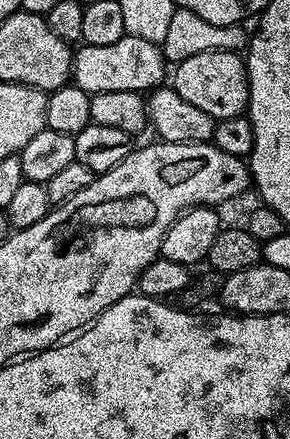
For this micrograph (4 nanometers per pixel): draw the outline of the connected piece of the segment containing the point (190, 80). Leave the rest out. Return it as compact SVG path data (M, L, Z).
M211 51L197 53L194 57L186 57L186 61L175 64L170 75L170 86L182 100L188 101L197 109L202 109L214 120L229 119L235 115L243 115L248 109L248 69L245 60L235 51Z

